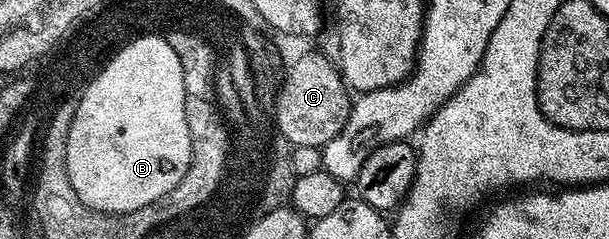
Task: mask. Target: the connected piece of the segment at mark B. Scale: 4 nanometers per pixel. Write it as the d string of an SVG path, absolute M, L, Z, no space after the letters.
M157 35L149 37L147 42L139 42L135 39L133 45L131 45L131 50L122 50L107 66L107 74L101 75L99 82L89 84L85 89L85 94L81 97L80 103L77 104L77 112L69 129L67 146L69 184L73 184L73 192L77 192L77 196L86 206L106 214L133 212L137 208L145 208L145 204L153 204L153 200L161 200L161 196L165 196L165 192L173 192L173 188L177 188L177 184L181 184L181 176L185 176L185 172L191 163L189 124L185 124L186 99L187 93L185 92L185 82L181 76L181 64L178 63L171 44Z

